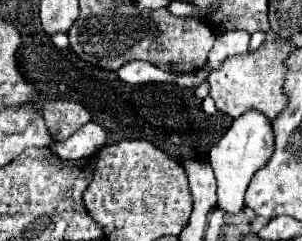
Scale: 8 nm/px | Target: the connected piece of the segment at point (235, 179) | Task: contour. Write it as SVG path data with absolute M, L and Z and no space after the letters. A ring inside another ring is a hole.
M257 110L245 112L241 118L233 122L233 126L225 132L225 136L209 150L209 162L217 178L217 208L235 216L245 206L245 190L253 178L253 174L267 164L273 154L273 130L271 122Z

